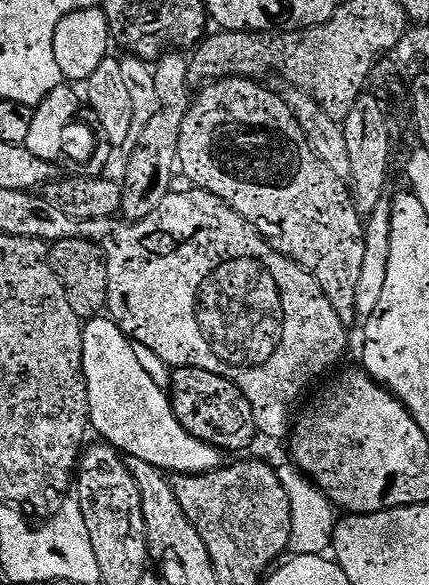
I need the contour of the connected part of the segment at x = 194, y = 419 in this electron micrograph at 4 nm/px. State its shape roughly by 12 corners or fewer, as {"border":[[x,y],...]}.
{"border":[[173,369],[173,413],[226,454],[258,436],[247,395],[202,369]]}

